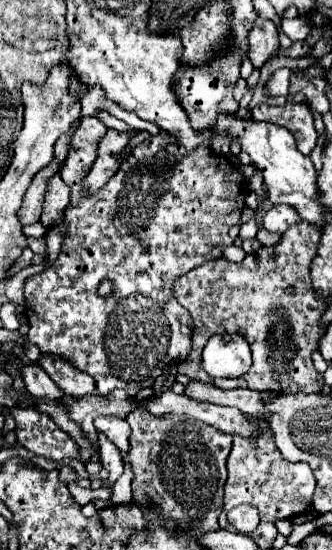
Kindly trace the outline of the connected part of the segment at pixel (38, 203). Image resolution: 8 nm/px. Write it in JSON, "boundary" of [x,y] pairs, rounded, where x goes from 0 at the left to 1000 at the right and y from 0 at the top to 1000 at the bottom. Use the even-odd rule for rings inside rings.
{"boundary":[[[163,289],[145,304],[133,304],[127,311],[114,311],[108,322],[96,325],[96,336],[78,347],[72,369],[60,376],[60,402],[72,409],[120,402],[120,387],[127,387],[127,373],[133,373],[133,355],[139,355],[139,344],[145,344],[145,329],[175,311],[175,304],[187,307],[187,300],[193,300],[193,293]]]}

